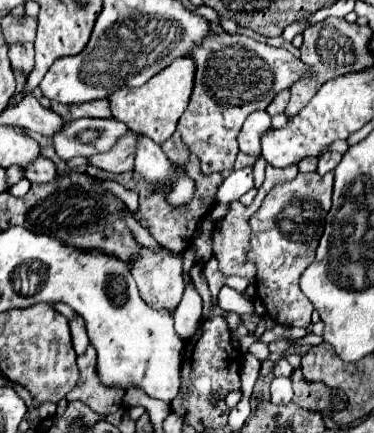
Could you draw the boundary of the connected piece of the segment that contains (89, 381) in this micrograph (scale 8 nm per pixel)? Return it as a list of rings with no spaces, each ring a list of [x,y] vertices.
[[[89,346],[87,352],[77,358],[77,366],[79,366],[81,378],[79,378],[77,386],[65,398],[69,402],[81,400],[81,402],[85,402],[89,408],[93,408],[99,414],[117,412],[125,392],[107,388],[107,386],[103,386],[99,382],[99,378],[95,374],[95,358],[97,356],[95,356],[95,348],[93,346]]]

